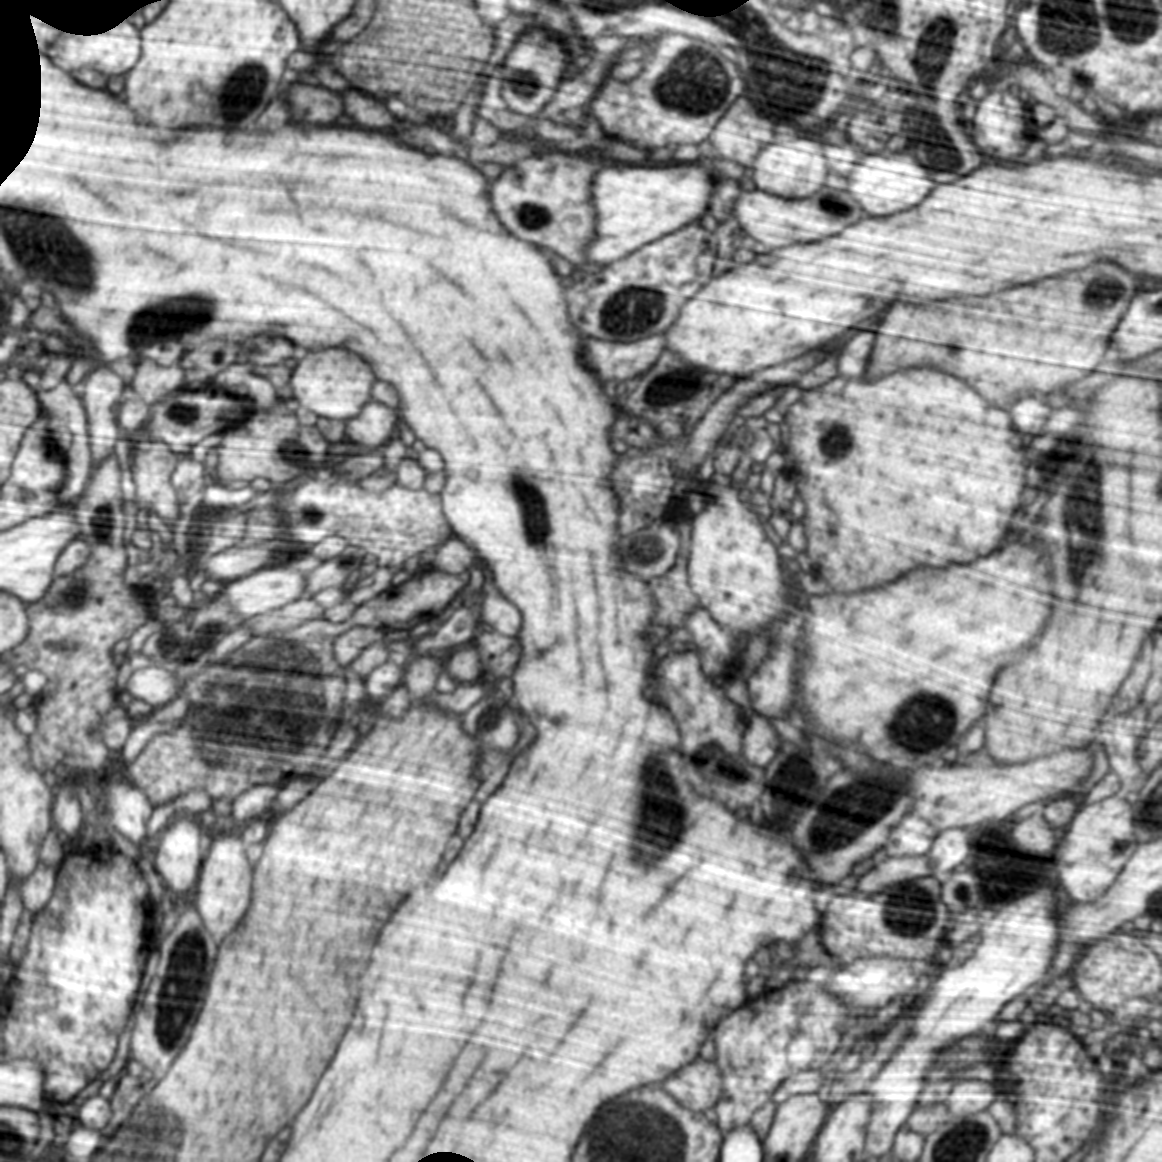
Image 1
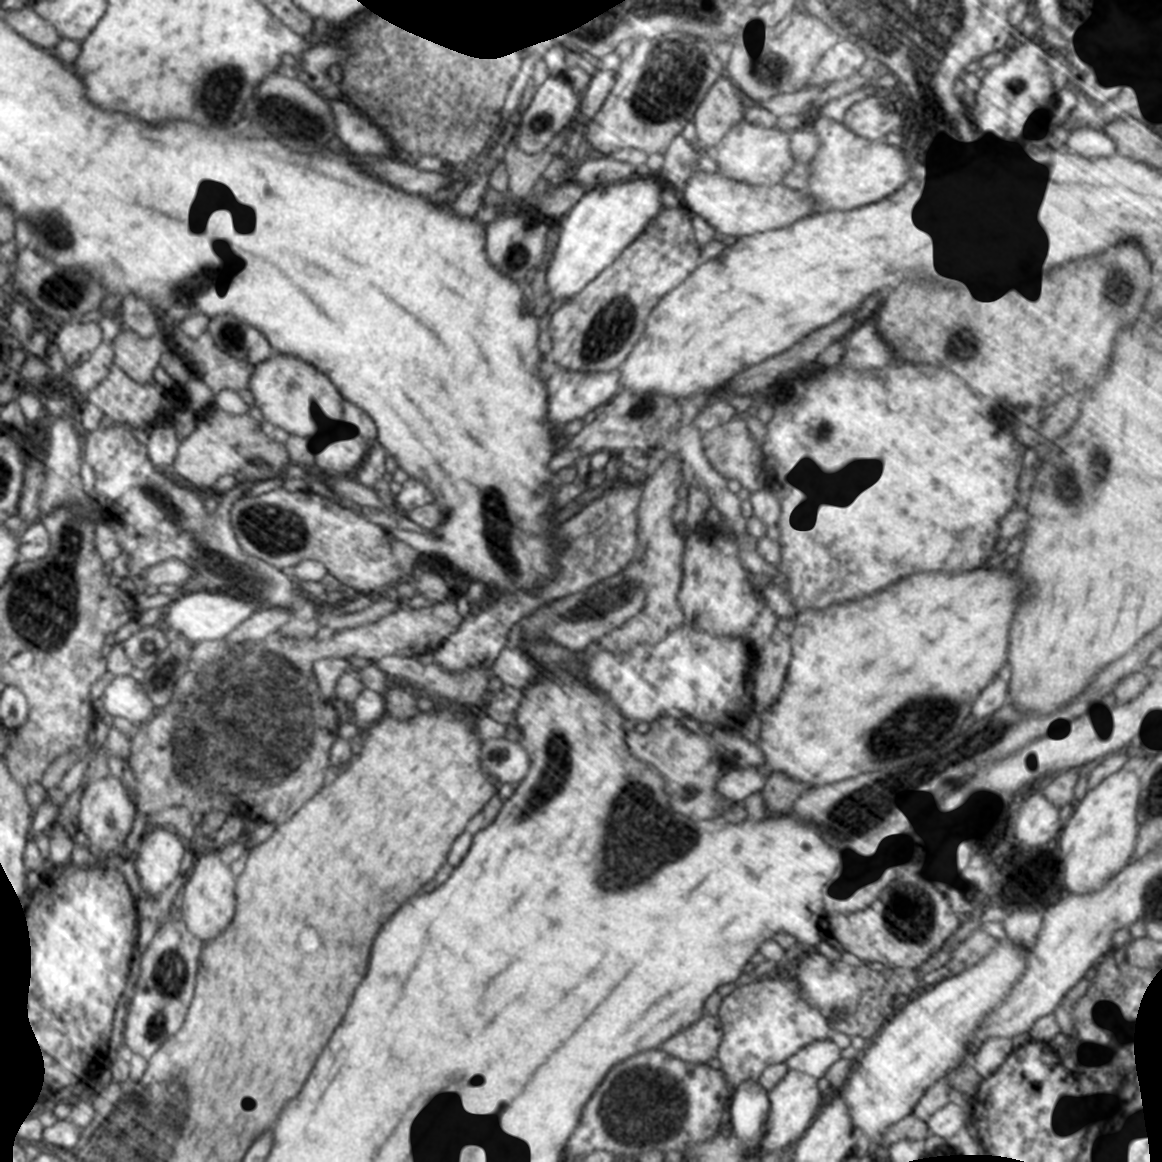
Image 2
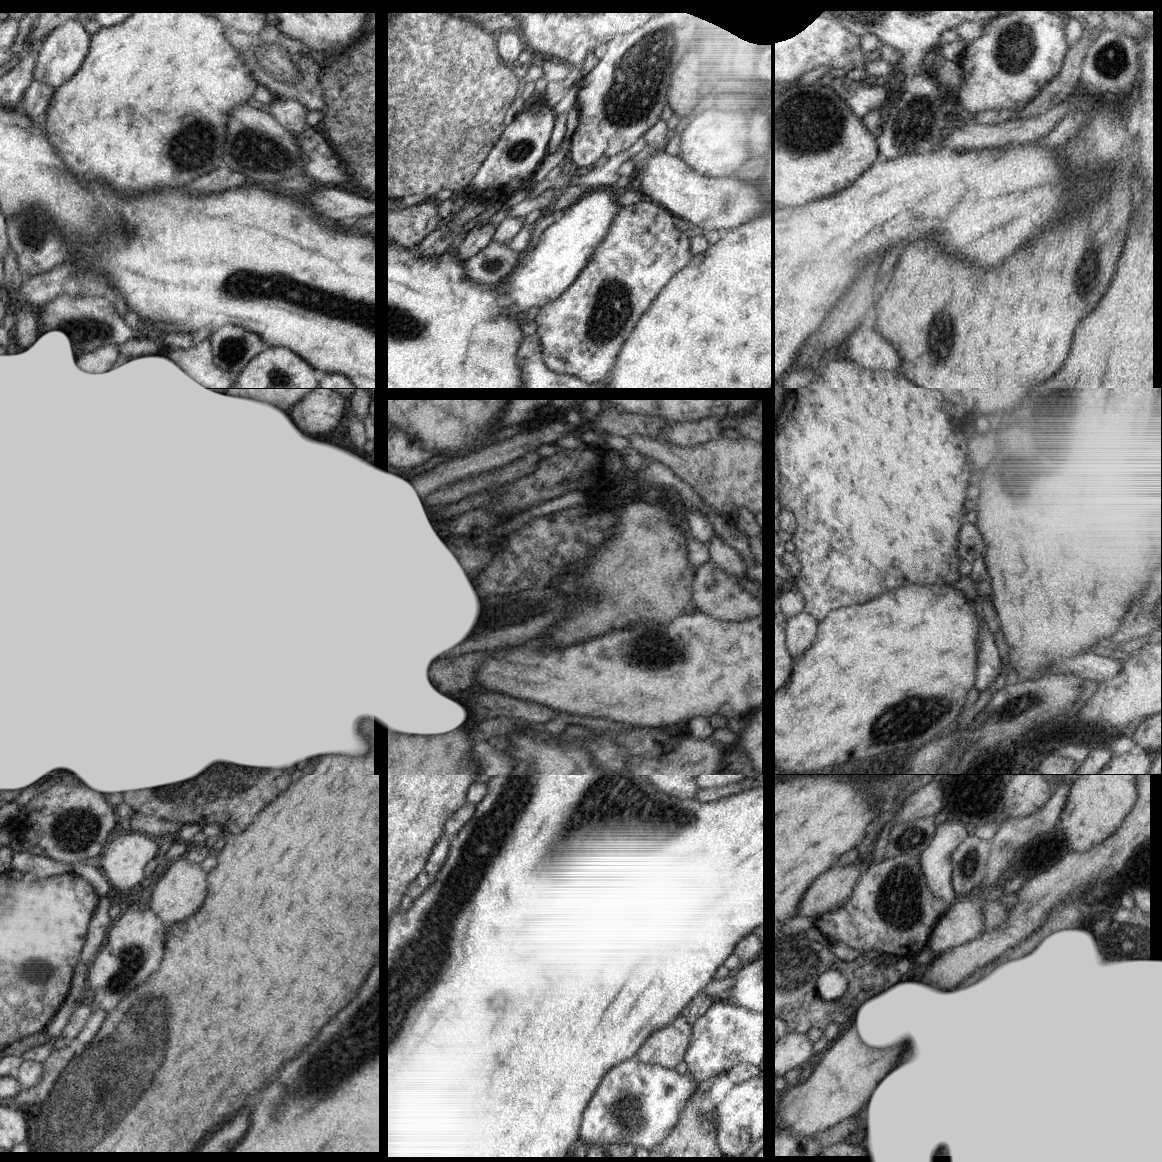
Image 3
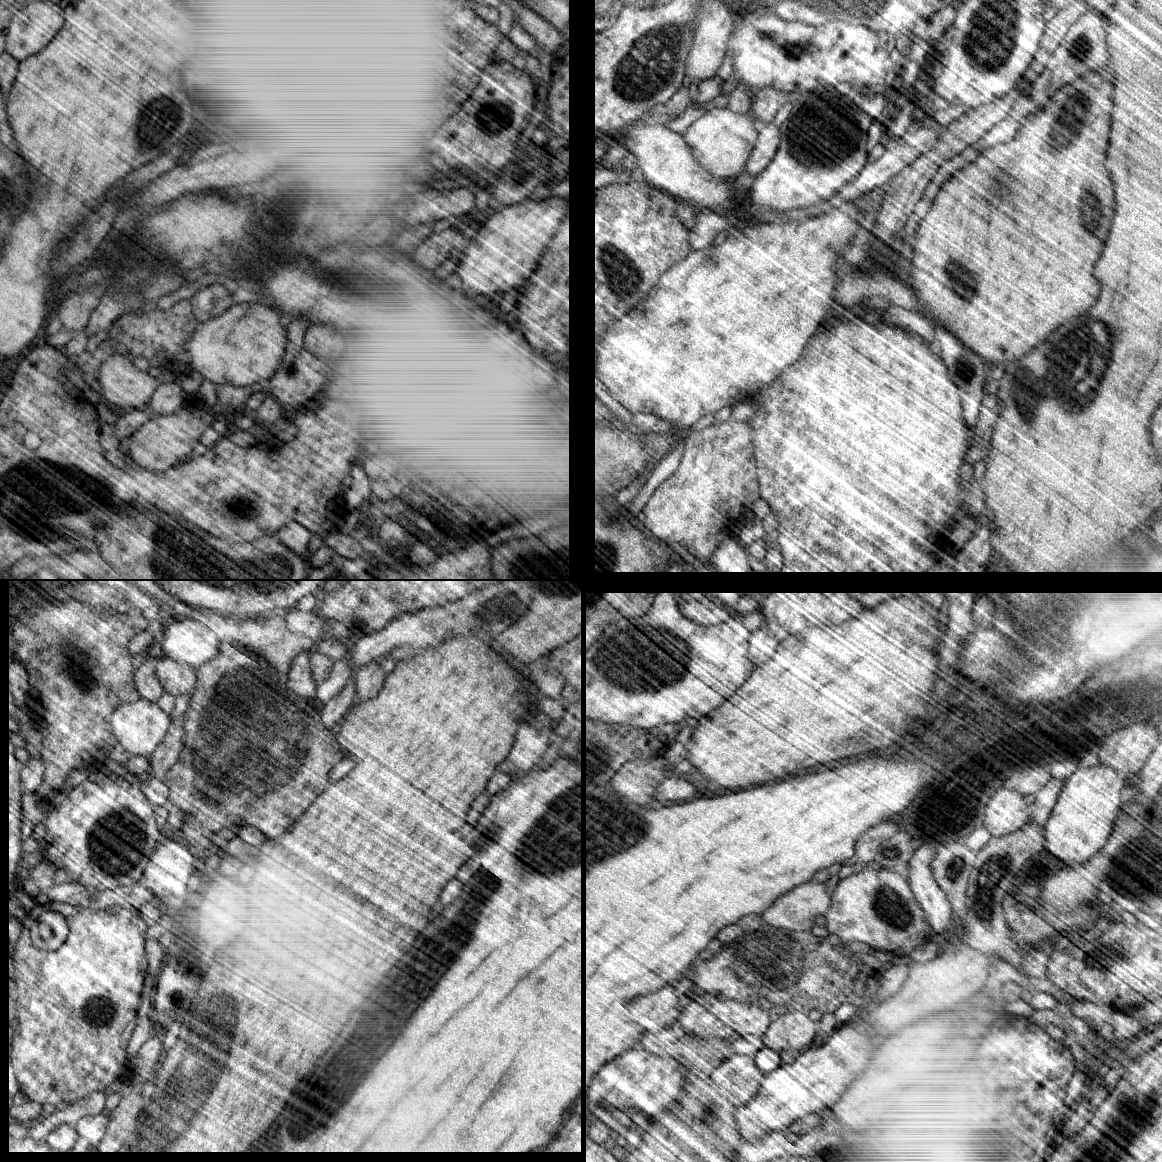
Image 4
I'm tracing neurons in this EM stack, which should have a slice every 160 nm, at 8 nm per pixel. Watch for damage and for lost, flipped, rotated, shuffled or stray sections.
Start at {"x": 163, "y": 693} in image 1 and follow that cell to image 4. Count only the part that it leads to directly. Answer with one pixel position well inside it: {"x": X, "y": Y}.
{"x": 140, "y": 727}

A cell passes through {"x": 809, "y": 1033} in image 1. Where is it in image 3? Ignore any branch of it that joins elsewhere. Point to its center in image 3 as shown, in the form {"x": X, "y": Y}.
{"x": 724, "y": 1035}

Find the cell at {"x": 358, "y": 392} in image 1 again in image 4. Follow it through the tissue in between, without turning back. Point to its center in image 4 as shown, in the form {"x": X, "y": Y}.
{"x": 247, "y": 344}

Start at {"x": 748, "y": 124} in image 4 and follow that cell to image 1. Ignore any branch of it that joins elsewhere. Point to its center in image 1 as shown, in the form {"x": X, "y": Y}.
{"x": 791, "y": 171}

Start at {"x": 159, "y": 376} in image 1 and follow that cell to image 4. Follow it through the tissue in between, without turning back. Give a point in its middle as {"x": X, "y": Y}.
{"x": 122, "y": 384}

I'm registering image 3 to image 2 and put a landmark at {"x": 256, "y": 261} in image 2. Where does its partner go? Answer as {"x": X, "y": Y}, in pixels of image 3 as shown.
{"x": 251, "y": 283}

